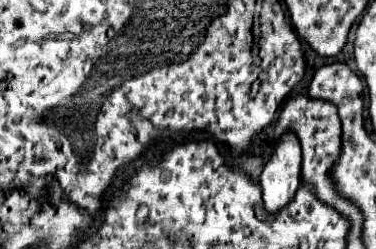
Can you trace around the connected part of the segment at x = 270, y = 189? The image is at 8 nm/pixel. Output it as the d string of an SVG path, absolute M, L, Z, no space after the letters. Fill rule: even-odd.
M285 133L267 161L259 185L263 191L263 205L269 215L277 215L293 201L299 187L301 171L301 147L293 133Z

